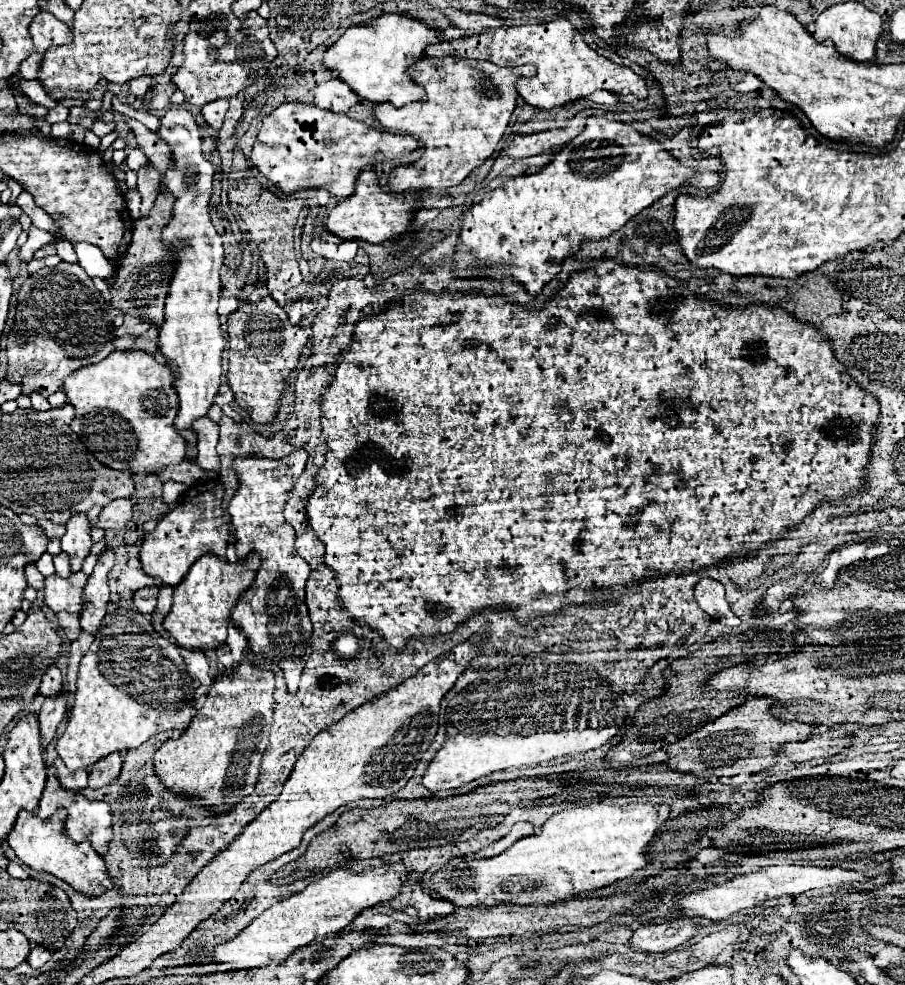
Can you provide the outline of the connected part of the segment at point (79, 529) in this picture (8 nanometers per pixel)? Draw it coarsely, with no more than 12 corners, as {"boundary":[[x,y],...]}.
{"boundary":[[73,513],[61,537],[61,549],[79,571],[93,545],[89,519]]}

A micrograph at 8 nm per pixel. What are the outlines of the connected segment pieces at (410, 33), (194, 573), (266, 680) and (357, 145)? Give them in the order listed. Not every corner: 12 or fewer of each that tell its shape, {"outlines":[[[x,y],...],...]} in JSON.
{"outlines":[[[405,15],[349,27],[323,65],[361,99],[403,107],[407,69],[437,43]],[[257,553],[199,557],[163,619],[175,643],[209,651],[251,587]],[[219,673],[155,773],[225,813],[251,795],[275,673]],[[295,101],[251,163],[283,193],[349,197],[363,167],[421,143]]]}

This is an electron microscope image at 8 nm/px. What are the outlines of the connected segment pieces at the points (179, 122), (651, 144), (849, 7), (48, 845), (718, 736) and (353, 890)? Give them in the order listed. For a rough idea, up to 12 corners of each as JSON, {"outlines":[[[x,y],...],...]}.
{"outlines":[[[171,105],[161,185],[173,255],[161,353],[175,365],[175,429],[207,415],[225,339],[213,165],[195,117]],[[633,127],[575,137],[461,227],[455,277],[535,295],[583,239],[679,185],[715,187]],[[861,3],[817,17],[813,37],[839,55],[873,61],[881,17]],[[67,809],[21,811],[5,841],[31,869],[89,897],[113,885],[87,839],[63,831]],[[771,699],[709,721],[667,747],[667,767],[731,777],[775,765],[813,725],[769,715]],[[399,865],[343,869],[215,945],[231,969],[281,963],[395,897]]]}

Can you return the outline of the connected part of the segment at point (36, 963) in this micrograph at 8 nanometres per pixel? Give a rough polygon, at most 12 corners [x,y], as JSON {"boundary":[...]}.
{"boundary":[[35,945],[31,949],[27,963],[33,969],[41,967],[49,961],[51,951]]}

